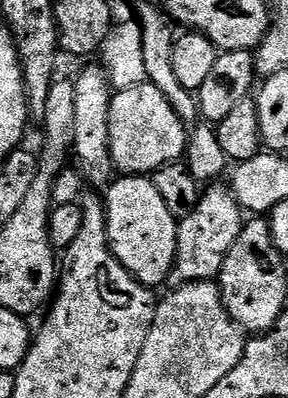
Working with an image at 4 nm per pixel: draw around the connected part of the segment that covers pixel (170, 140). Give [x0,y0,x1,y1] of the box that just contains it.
[108,81,188,176]

